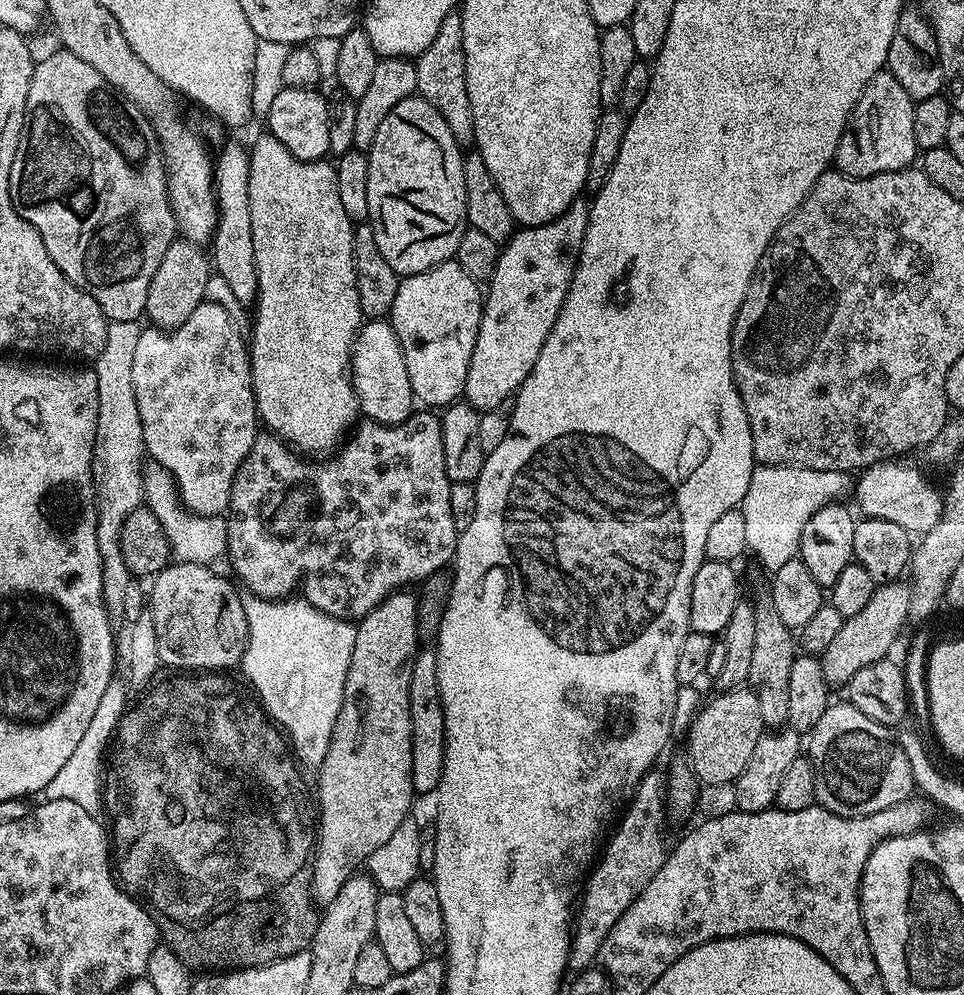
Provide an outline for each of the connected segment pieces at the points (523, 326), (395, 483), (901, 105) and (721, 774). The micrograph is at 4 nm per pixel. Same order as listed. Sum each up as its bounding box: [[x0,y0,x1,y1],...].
[[463,198,589,414],[226,410,458,622],[834,70,918,178],[686,687,766,785]]

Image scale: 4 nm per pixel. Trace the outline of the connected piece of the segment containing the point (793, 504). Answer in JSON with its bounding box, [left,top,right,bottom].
[739,464,850,573]

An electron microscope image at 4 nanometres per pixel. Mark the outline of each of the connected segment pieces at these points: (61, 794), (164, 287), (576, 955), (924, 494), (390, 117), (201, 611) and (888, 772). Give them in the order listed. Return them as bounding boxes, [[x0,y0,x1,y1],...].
[[42,682,129,817],[144,238,210,330],[570,770,670,970],[854,459,944,534],[367,94,468,278],[146,562,248,670],[806,702,913,816]]

